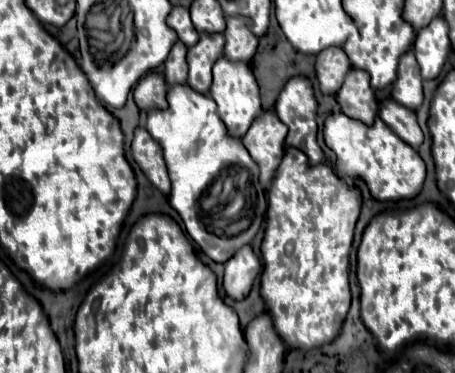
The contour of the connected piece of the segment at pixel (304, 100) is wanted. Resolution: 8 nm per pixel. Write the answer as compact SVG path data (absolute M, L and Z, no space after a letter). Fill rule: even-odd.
M296 75L288 79L276 99L276 113L288 125L284 145L300 147L308 155L310 163L320 163L324 153L316 141L318 103L308 77Z

